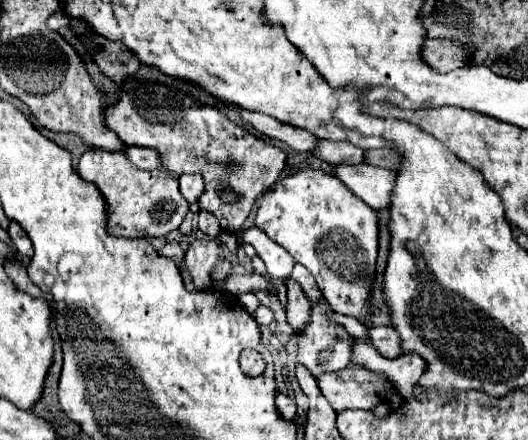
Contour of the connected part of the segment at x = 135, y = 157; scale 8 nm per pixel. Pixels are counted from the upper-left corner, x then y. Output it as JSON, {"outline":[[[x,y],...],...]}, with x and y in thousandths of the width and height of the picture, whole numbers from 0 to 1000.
{"outline":[[[239,334],[235,348],[261,384],[299,384],[303,380],[303,348],[295,339]]]}

